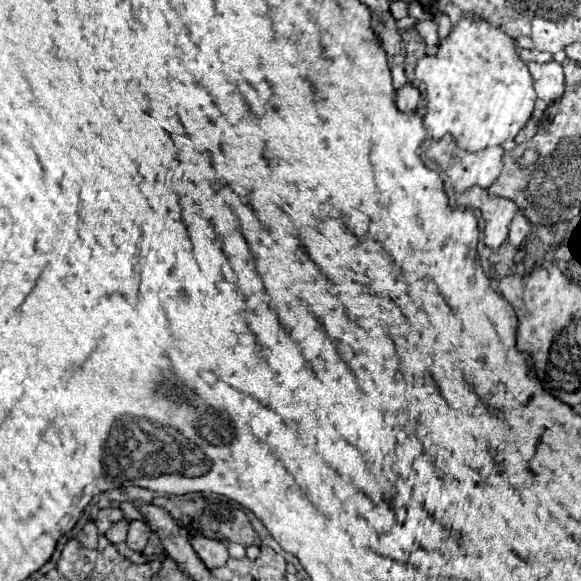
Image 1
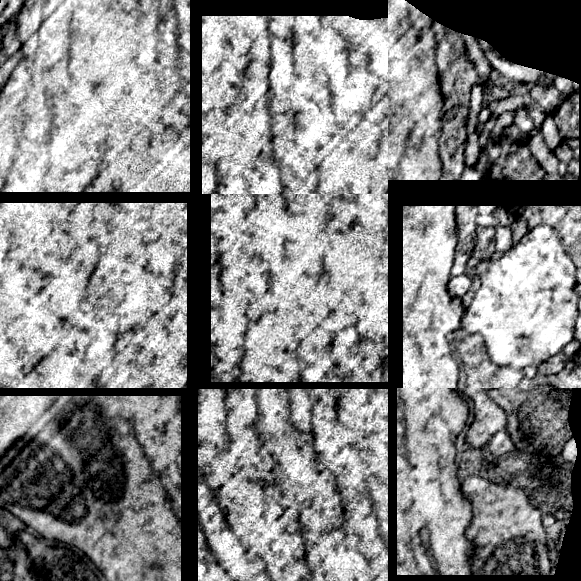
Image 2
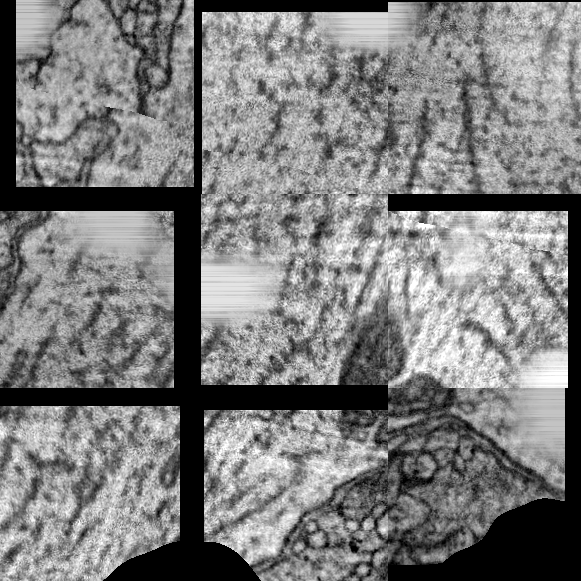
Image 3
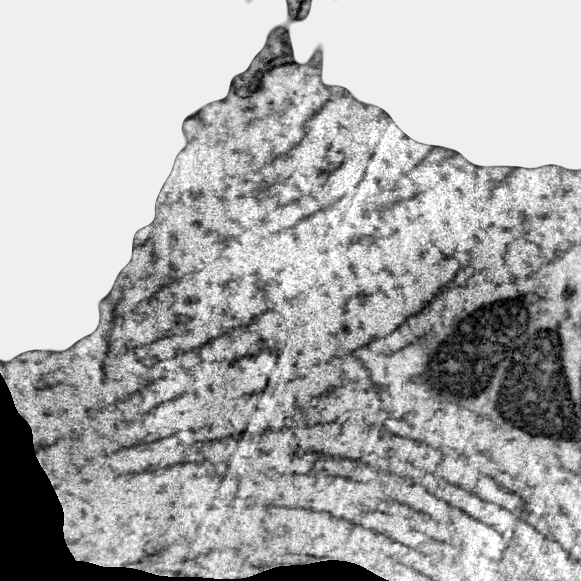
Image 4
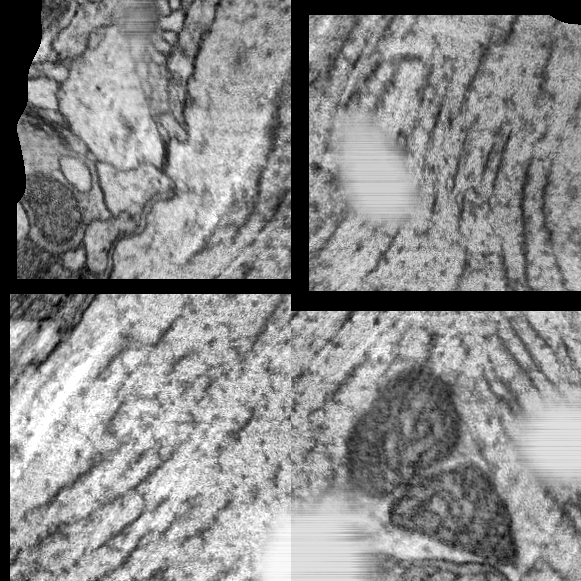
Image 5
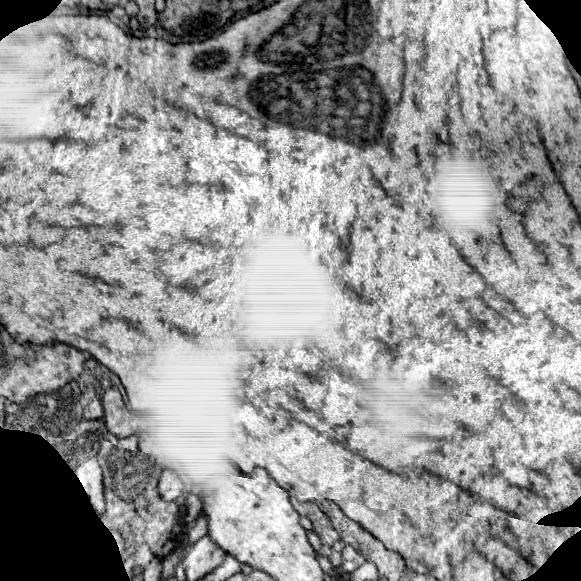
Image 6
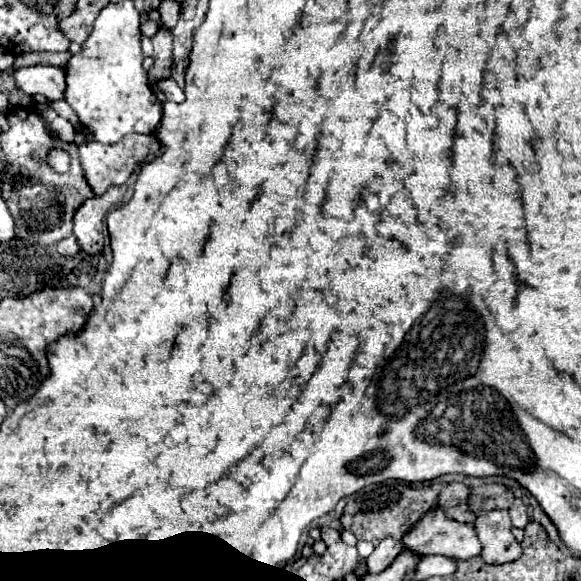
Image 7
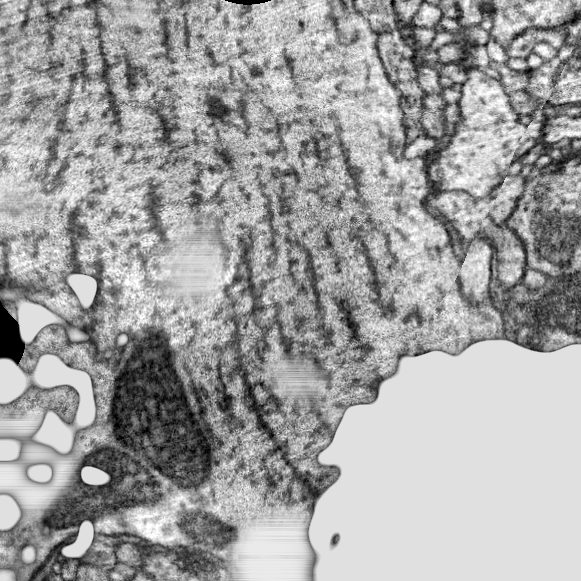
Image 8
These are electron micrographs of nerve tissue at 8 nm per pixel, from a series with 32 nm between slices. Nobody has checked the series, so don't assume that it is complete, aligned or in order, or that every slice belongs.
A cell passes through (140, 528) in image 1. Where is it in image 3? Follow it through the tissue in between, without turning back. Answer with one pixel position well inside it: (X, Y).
(425, 465)

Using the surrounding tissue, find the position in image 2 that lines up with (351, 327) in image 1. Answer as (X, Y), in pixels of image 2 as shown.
(284, 438)

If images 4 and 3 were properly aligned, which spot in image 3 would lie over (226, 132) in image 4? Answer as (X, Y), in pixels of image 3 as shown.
(183, 112)

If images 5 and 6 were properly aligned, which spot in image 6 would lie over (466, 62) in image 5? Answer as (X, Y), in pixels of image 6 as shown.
(539, 399)

